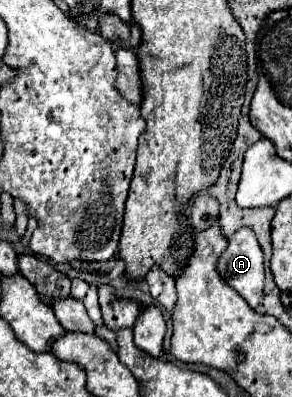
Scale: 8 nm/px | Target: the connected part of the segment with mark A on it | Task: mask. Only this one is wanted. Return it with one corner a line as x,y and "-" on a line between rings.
240,228
228,240
228,248
220,254
216,270
252,308
260,306
262,296
264,296
264,292
262,292
264,290
264,258
262,258
262,248
260,248
256,236
252,234
252,230

